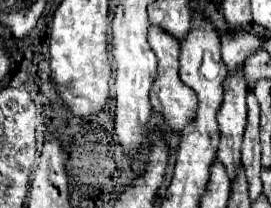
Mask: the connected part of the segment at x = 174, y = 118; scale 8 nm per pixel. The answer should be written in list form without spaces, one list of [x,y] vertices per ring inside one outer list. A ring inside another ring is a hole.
[[[160,26],[148,28],[148,42],[158,56],[158,76],[156,76],[152,90],[150,90],[150,104],[156,112],[160,112],[164,116],[166,124],[172,130],[182,130],[188,124],[188,120],[192,118],[192,114],[196,112],[196,94],[192,94],[192,90],[184,82],[180,82],[180,78],[178,78],[180,44],[176,42],[176,38],[172,38],[172,34],[168,34],[166,30],[160,30]]]

